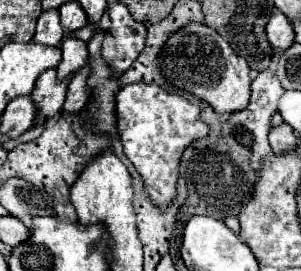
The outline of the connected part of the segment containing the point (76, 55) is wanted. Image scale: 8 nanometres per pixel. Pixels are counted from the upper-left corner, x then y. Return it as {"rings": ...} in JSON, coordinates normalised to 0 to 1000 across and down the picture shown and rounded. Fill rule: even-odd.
{"rings":[[[233,122],[206,144],[206,225],[193,232],[193,284],[219,284],[233,269],[252,269],[286,232],[292,173],[259,137],[239,137]]]}

